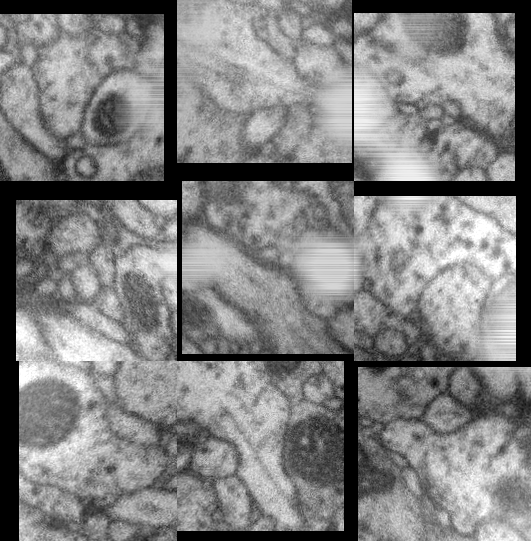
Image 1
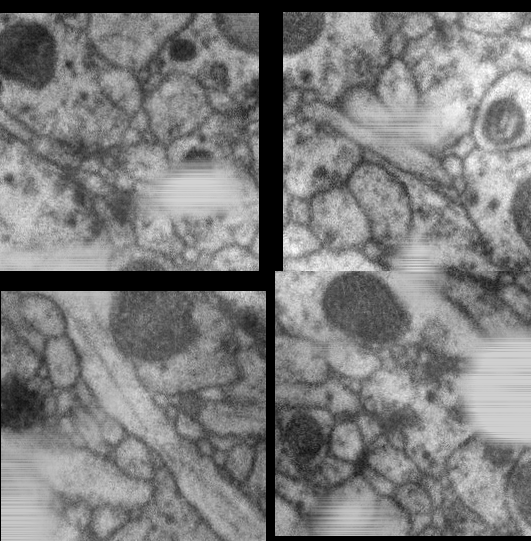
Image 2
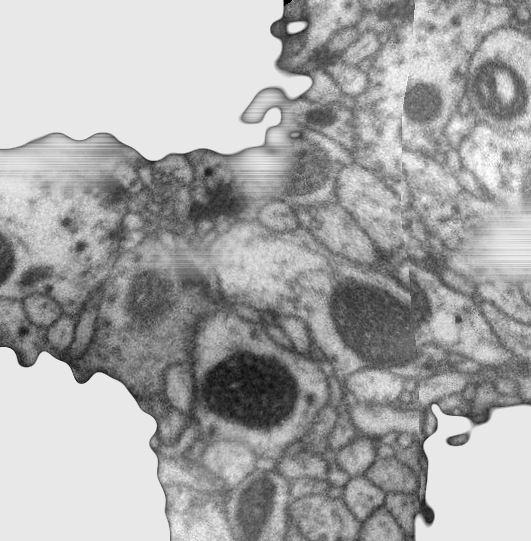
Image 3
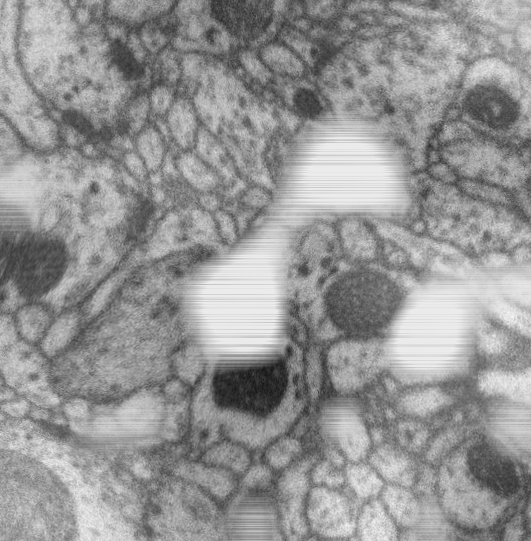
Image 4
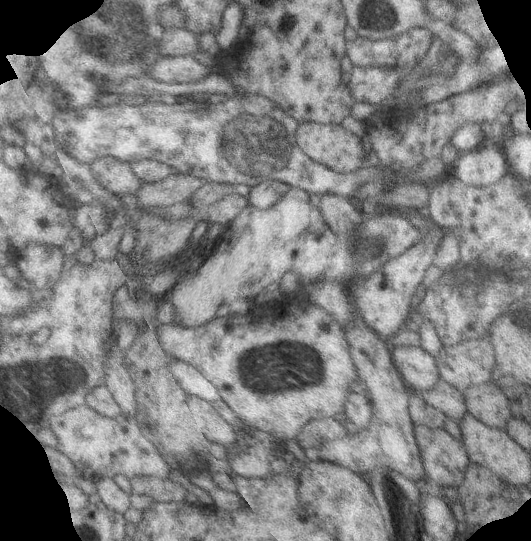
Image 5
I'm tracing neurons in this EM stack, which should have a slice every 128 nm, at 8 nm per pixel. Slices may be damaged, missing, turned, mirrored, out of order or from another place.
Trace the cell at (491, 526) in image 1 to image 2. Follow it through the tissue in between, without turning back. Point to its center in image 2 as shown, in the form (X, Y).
(345, 359)

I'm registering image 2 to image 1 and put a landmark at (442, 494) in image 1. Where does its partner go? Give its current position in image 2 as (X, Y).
(282, 307)

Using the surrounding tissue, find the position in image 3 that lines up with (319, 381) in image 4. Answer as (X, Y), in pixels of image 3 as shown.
(341, 404)

